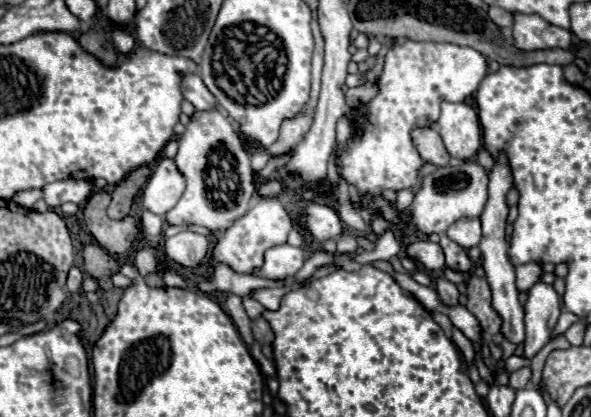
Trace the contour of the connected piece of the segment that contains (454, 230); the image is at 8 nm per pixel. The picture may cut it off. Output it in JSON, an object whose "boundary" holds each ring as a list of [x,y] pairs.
{"boundary":[[[460,219],[448,227],[446,235],[464,249],[476,247],[480,243],[480,221],[478,219]]]}

